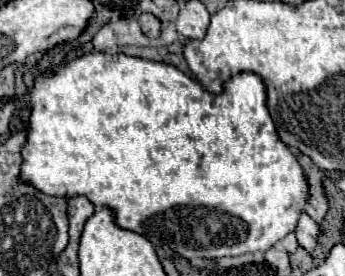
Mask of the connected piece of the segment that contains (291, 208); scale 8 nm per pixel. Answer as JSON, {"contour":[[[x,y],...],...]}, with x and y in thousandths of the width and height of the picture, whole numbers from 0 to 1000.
{"contour":[[[255,192],[238,199],[145,264],[128,264],[104,286],[93,330],[81,330],[64,359],[70,380],[93,388],[87,417],[87,482],[81,511],[64,540],[64,620],[58,641],[87,656],[104,685],[133,707],[174,707],[174,714],[214,714],[249,707],[272,743],[319,750],[336,772],[336,808],[359,830],[394,837],[417,851],[435,880],[481,880],[499,909],[522,917],[539,938],[568,931],[684,931],[707,917],[777,909],[835,844],[858,837],[858,801],[893,736],[893,656],[881,656],[881,612],[858,583],[858,562],[841,547],[823,511],[812,511],[794,438],[771,388],[771,308],[742,264],[690,264],[649,301],[643,337],[620,344],[603,337],[574,293],[551,286],[504,236],[446,228],[406,207],[371,207],[359,192]]]}

